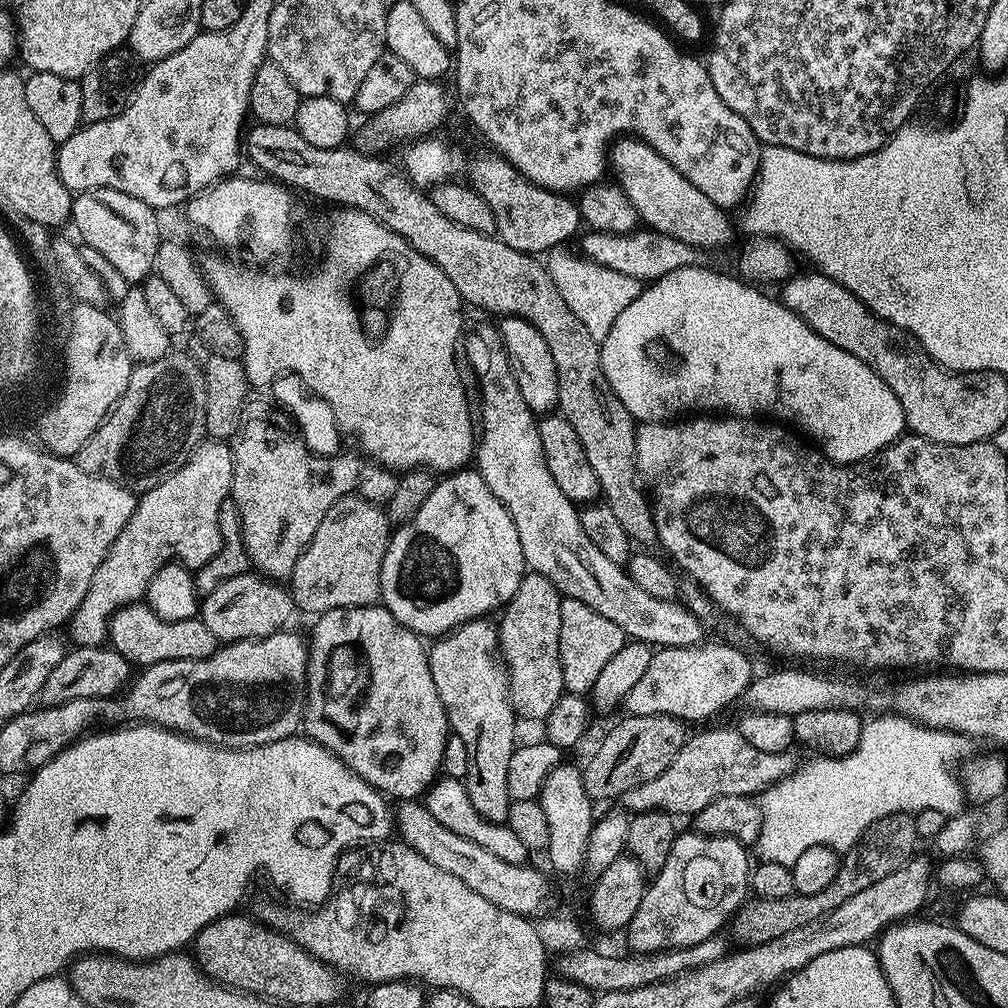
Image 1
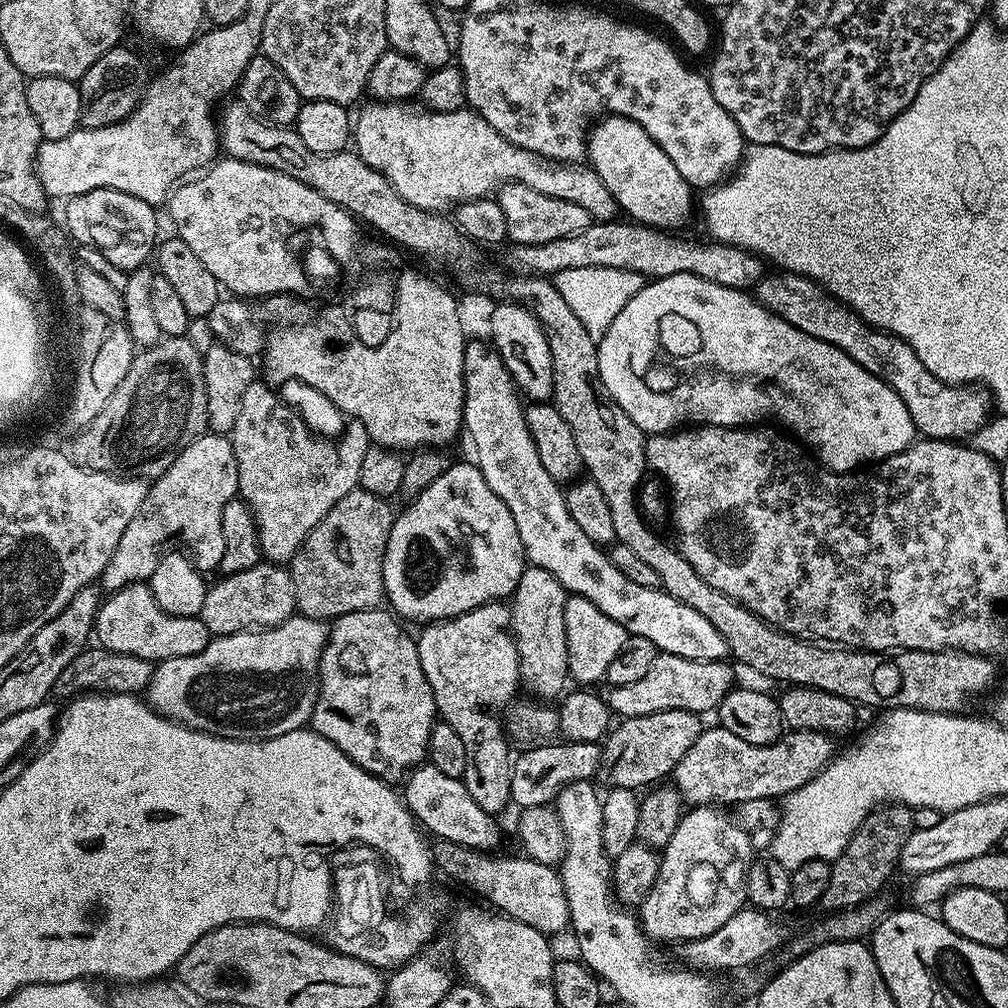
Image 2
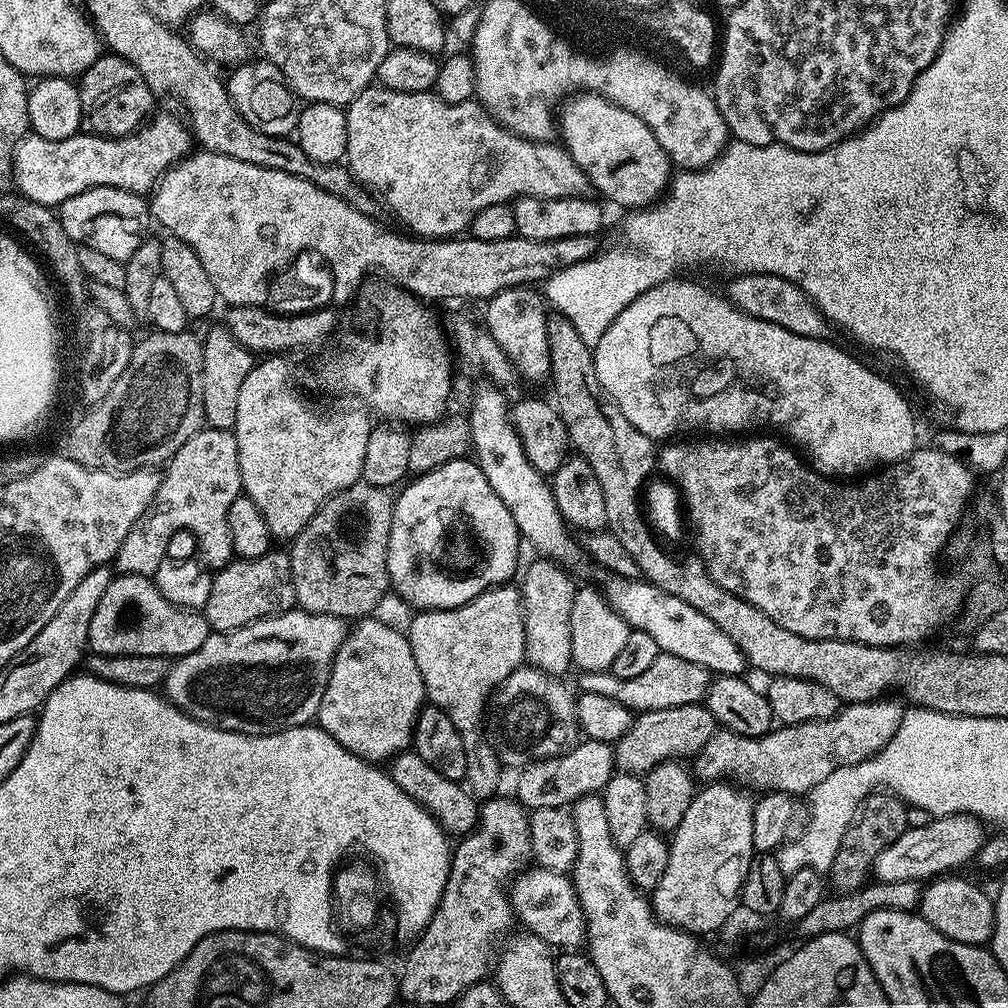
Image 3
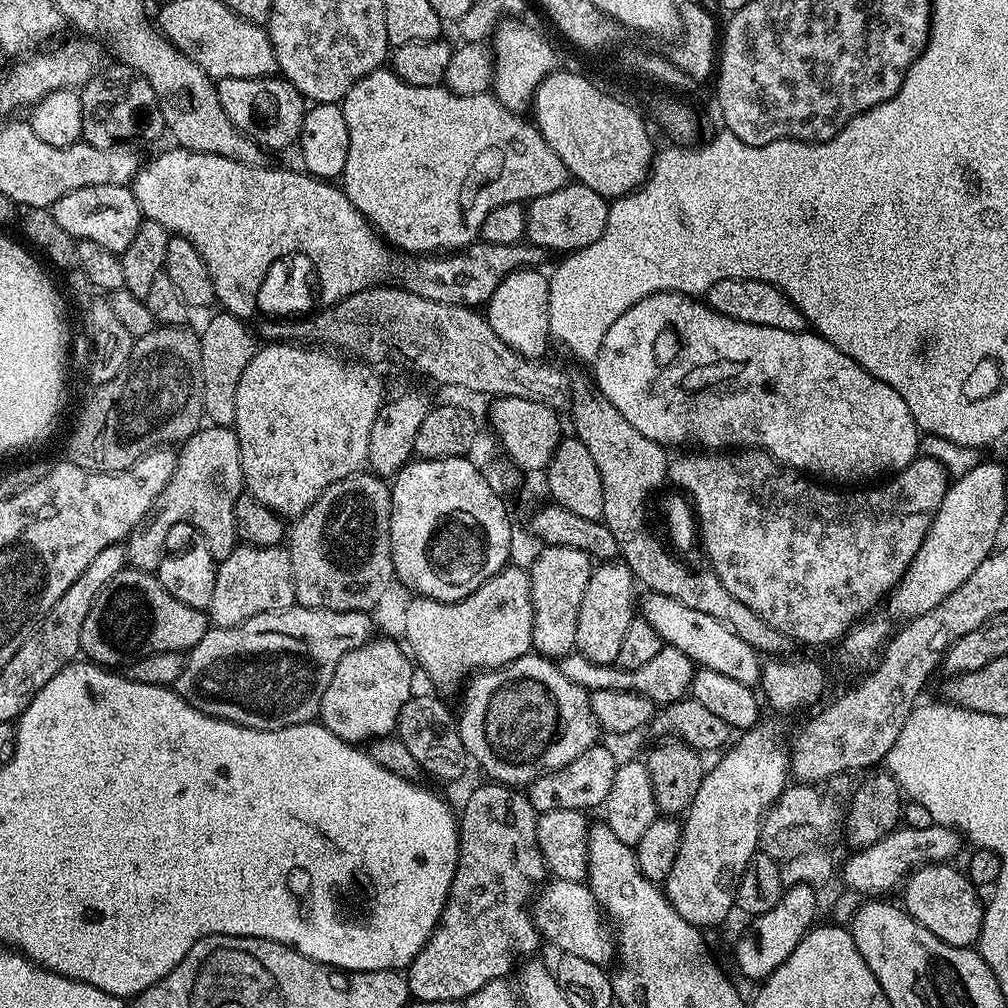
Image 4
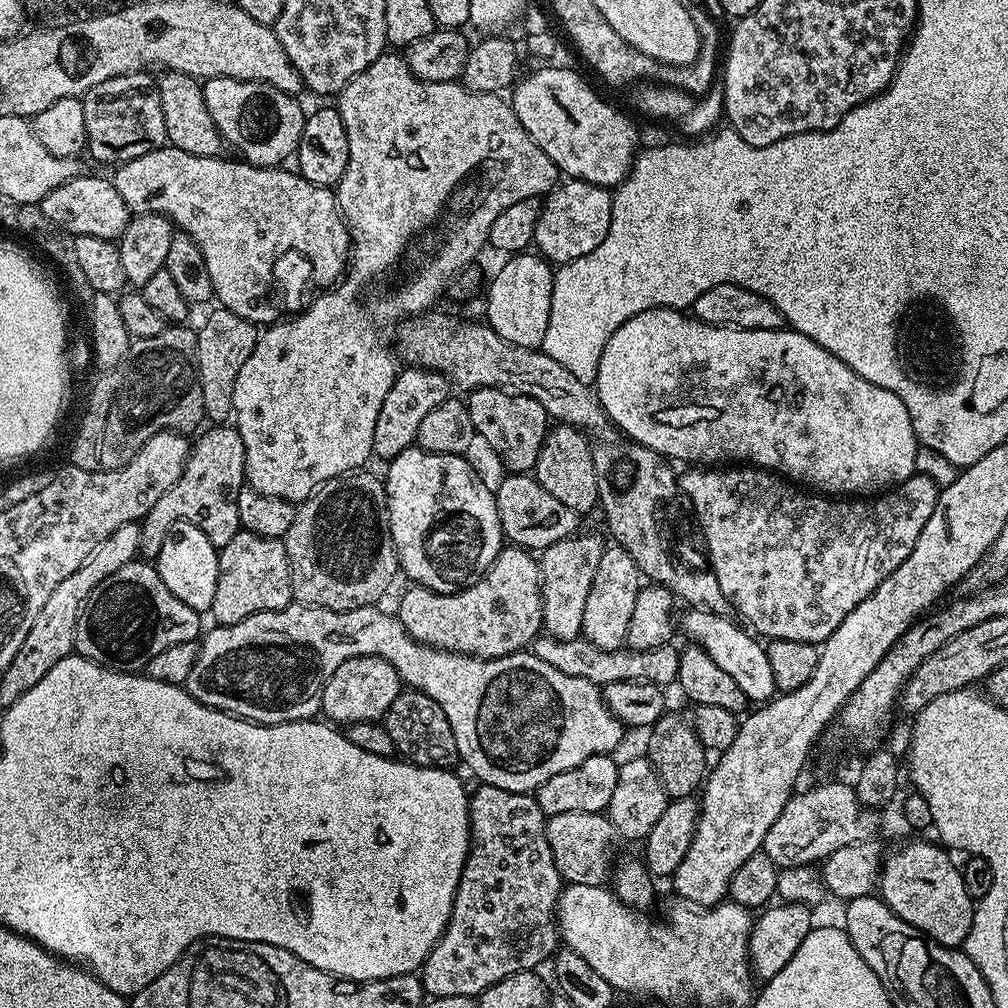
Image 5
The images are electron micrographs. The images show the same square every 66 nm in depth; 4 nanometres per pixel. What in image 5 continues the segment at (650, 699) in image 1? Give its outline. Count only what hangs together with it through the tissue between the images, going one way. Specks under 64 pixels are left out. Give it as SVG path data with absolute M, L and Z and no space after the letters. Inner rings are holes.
M541 634L532 641L530 651L538 658L542 658L542 662L554 666L554 670L562 670L562 674L571 674L574 678L586 678L586 682L594 682L601 686L610 682L630 682L631 680L645 680L651 684L669 686L668 684L675 685L677 683L676 675L678 674L678 662L680 661L680 652L677 649L672 649L672 647L671 643L666 643L662 646L654 646L654 650L633 652L624 648L616 648L611 652L610 650L602 650L583 638L559 640L553 636Z

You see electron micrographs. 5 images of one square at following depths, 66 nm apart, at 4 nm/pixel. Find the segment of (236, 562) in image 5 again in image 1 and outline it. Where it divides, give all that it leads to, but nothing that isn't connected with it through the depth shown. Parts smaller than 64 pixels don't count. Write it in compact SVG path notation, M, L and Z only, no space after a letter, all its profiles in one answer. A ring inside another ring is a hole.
M249 570L222 582L209 596L203 597L198 619L214 634L217 641L231 642L233 640L261 640L270 634L287 629L288 619L294 613L291 591L283 583L269 580L267 576L261 576L255 571Z

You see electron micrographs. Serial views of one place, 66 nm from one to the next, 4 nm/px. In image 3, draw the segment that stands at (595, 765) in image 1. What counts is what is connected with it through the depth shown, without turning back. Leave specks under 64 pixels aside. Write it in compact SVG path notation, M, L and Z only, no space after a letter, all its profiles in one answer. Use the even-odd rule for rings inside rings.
M703 703L670 706L670 710L641 712L633 719L630 730L626 730L624 737L614 745L616 767L621 772L647 774L654 766L667 760L695 757L706 746L706 742L714 738L717 731L714 714L710 714Z

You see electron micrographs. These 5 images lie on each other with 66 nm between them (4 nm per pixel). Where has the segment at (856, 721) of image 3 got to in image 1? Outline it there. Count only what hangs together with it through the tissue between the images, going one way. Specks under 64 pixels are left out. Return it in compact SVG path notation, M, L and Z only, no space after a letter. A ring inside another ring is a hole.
M735 727L712 728L709 732L696 732L685 739L682 750L678 750L678 758L658 774L658 778L650 778L650 782L642 782L642 786L634 786L634 790L626 790L622 804L629 813L666 812L673 817L695 817L714 798L723 796L759 797L770 785L786 779L795 772L798 760L792 757L791 751L767 752L758 750L742 738Z

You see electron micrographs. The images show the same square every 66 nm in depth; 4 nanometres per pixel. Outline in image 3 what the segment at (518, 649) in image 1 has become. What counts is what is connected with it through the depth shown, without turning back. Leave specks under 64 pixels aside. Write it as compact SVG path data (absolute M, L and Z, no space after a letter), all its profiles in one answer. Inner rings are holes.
M536 558L525 570L524 577L522 572L518 580L524 609L525 661L539 672L557 678L563 677L563 672L573 667L570 650L570 606L574 606L578 584L577 581L572 581L568 572L571 571L565 565L557 564L554 560Z

